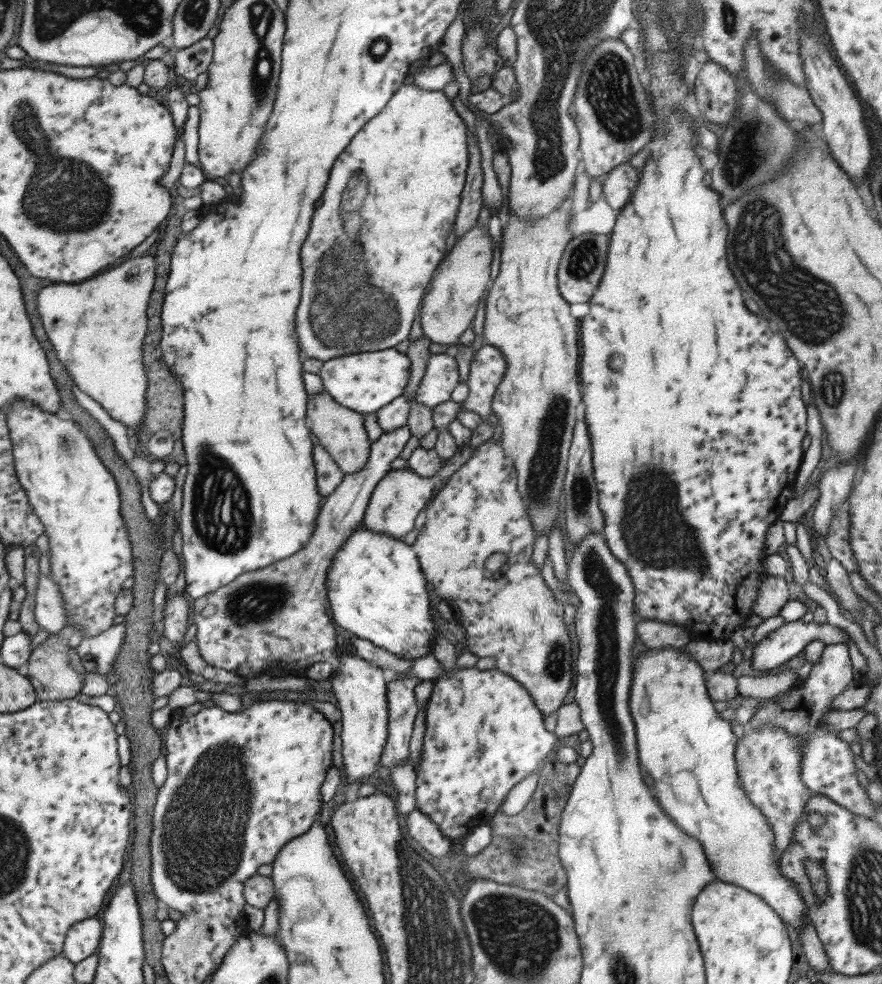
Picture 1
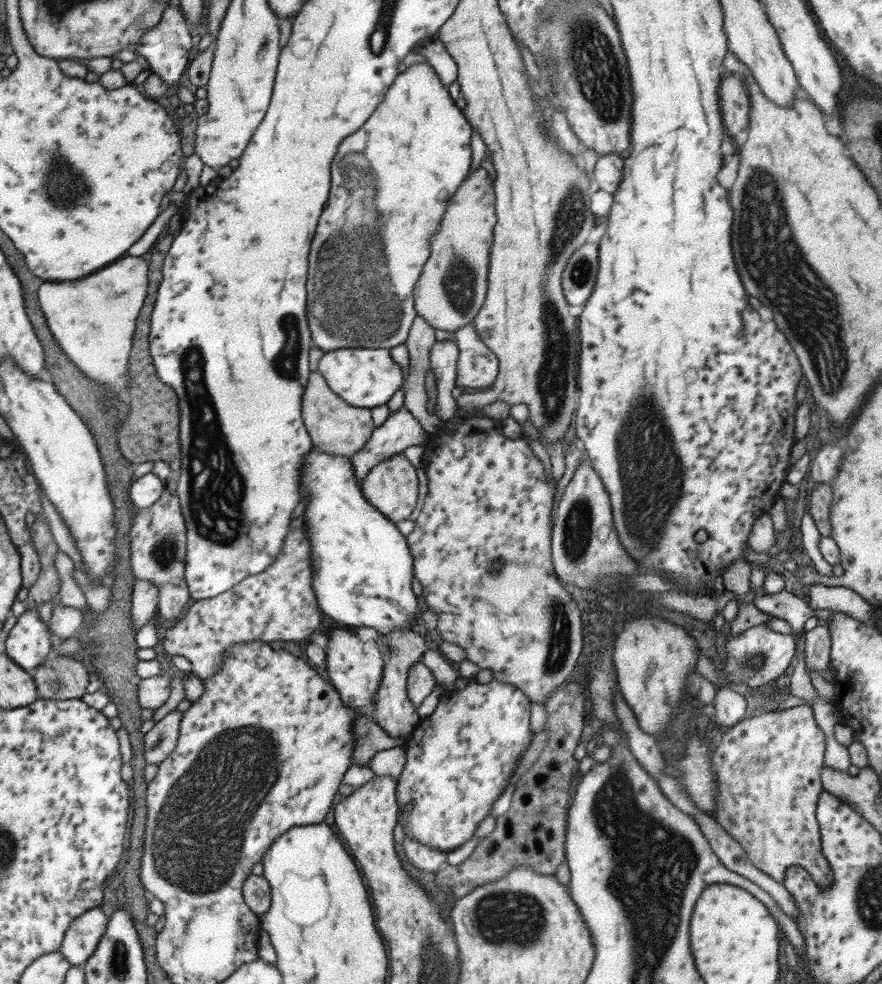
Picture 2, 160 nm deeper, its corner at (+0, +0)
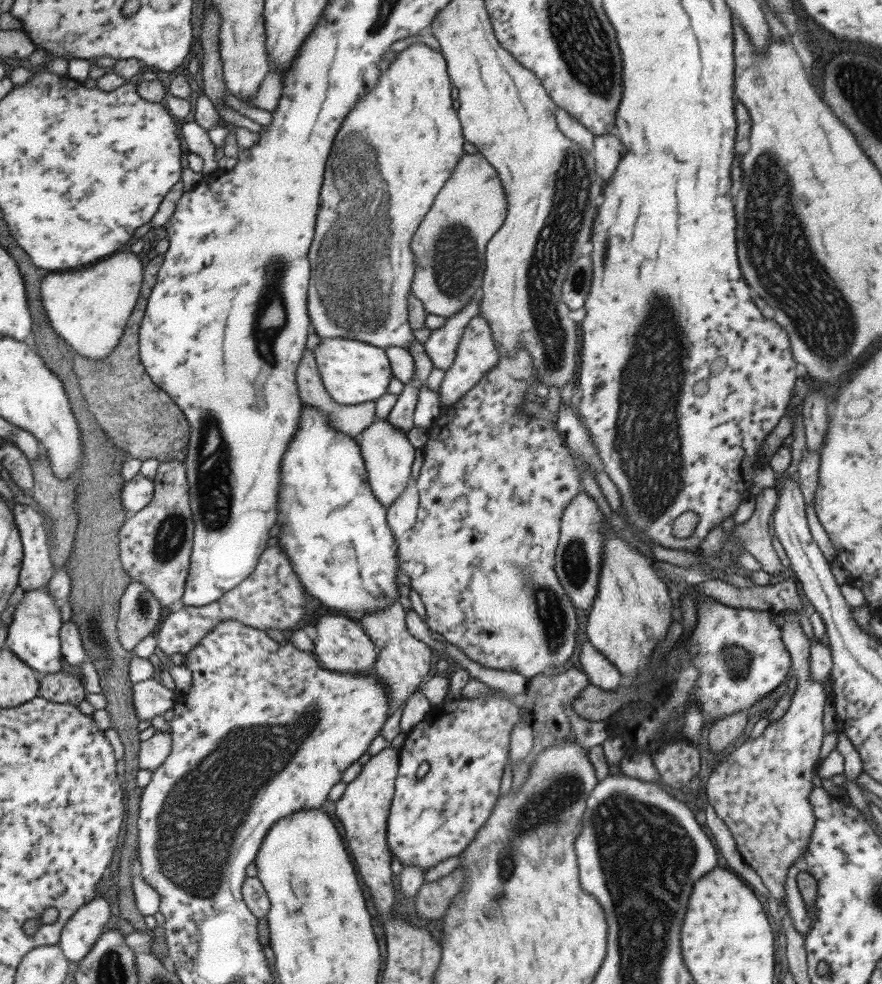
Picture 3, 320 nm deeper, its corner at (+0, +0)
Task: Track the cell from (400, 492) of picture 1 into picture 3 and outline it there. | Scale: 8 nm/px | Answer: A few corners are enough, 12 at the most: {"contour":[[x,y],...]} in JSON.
{"contour":[[377,418],[357,440],[373,496],[387,508],[416,448]]}

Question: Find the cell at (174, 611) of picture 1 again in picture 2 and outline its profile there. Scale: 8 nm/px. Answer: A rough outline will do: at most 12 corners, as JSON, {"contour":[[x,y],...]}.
{"contour":[[178,482],[130,528],[136,580],[159,615],[187,608],[188,528]]}

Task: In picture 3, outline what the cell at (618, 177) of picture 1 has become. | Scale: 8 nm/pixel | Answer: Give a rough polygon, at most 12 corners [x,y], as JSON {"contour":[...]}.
{"contour":[[615,132],[594,136],[595,172],[607,183],[623,153]]}

